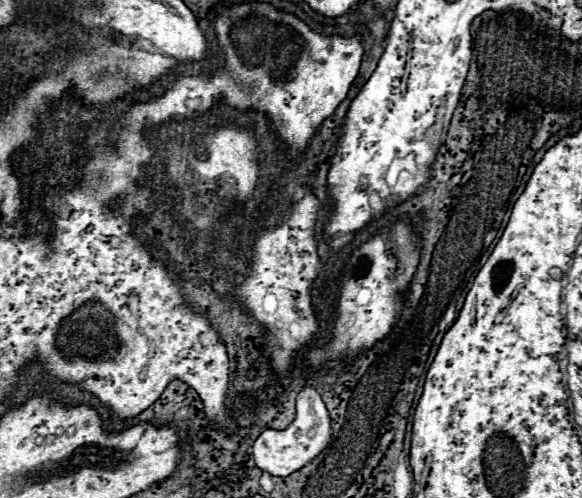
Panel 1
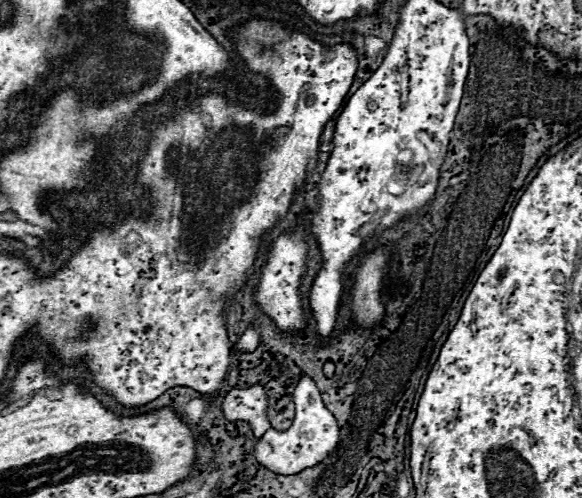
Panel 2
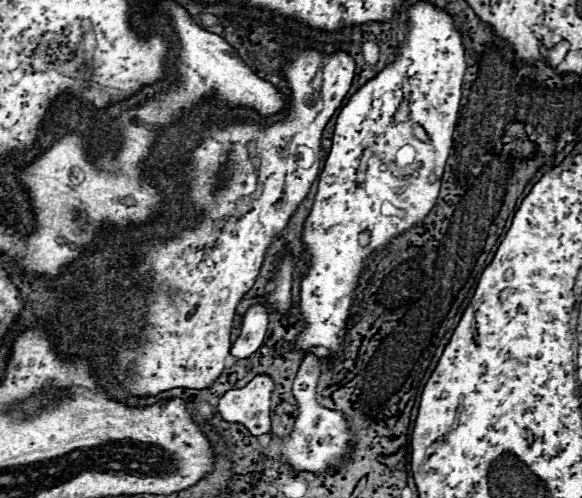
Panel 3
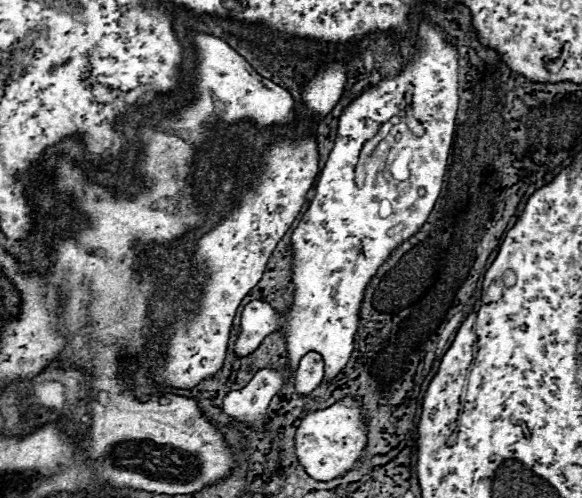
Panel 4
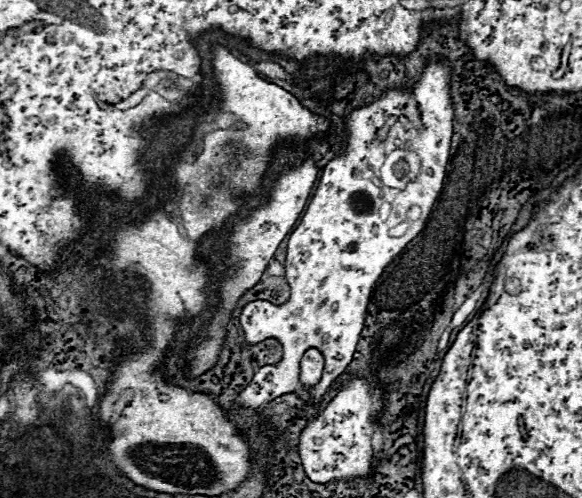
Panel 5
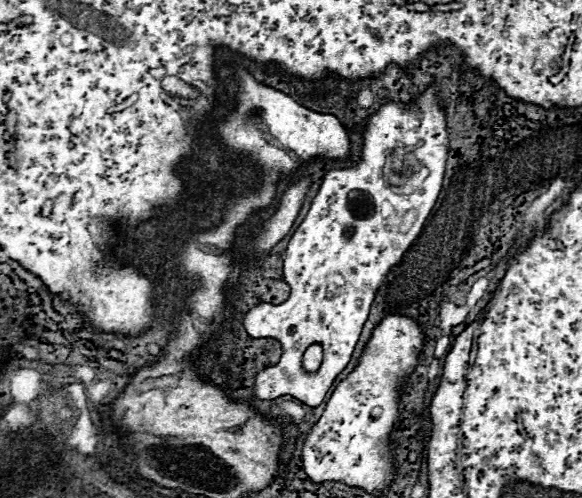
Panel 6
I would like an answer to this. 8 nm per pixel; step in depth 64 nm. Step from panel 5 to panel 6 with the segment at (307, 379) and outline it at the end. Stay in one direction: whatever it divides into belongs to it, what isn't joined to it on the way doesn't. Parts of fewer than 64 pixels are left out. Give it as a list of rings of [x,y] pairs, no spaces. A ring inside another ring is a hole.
[[[312,344],[306,354],[304,354],[304,370],[306,372],[316,372],[320,368],[320,362],[322,362],[322,348],[318,344]]]

